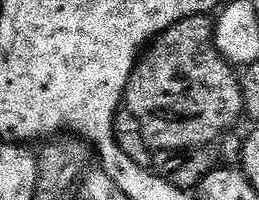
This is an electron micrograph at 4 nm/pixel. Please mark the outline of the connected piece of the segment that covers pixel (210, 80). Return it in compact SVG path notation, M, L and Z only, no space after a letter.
M206 16L185 18L159 34L139 57L126 85L124 106L132 112L132 116L136 116L136 120L140 120L140 132L144 132L144 140L150 145L151 151L189 152L197 150L199 146L206 146L209 142L217 142L233 127L230 125L237 118L243 117L238 79L235 67L216 48L211 19Z

